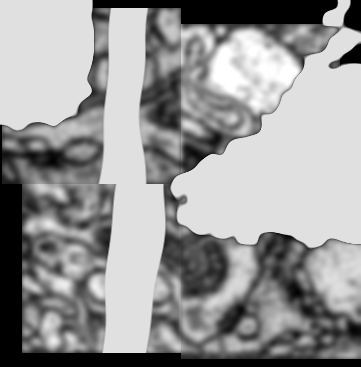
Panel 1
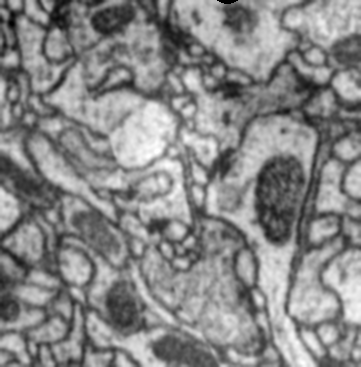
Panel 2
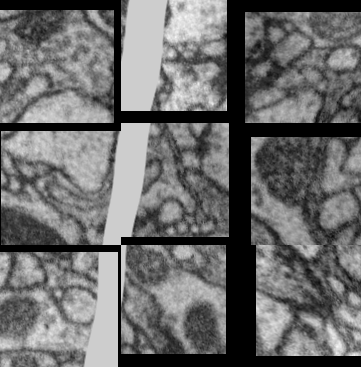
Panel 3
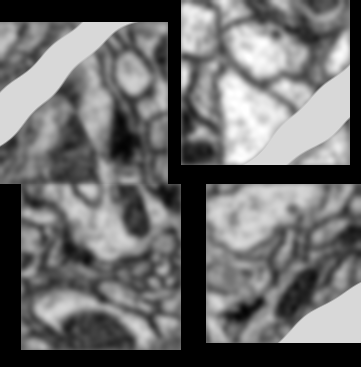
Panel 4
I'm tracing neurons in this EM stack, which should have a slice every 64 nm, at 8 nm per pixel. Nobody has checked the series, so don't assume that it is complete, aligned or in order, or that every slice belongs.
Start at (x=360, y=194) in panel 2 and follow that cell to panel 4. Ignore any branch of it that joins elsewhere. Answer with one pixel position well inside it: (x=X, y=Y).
(x=191, y=28)

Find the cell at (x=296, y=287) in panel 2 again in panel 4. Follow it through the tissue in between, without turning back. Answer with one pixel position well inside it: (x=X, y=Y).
(x=334, y=156)

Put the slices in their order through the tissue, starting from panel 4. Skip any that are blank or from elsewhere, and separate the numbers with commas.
4, 3, 1, 2

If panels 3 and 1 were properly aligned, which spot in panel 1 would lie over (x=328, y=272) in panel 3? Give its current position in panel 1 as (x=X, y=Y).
(x=31, y=140)

